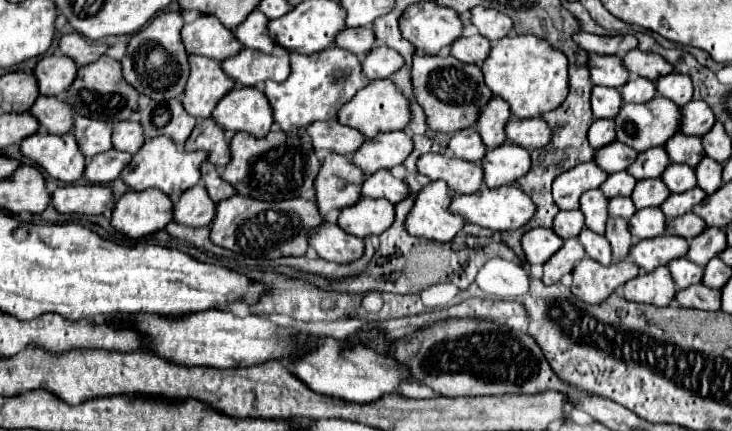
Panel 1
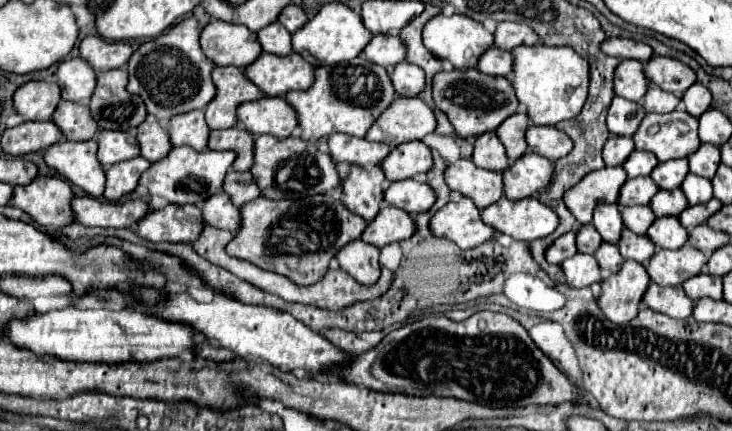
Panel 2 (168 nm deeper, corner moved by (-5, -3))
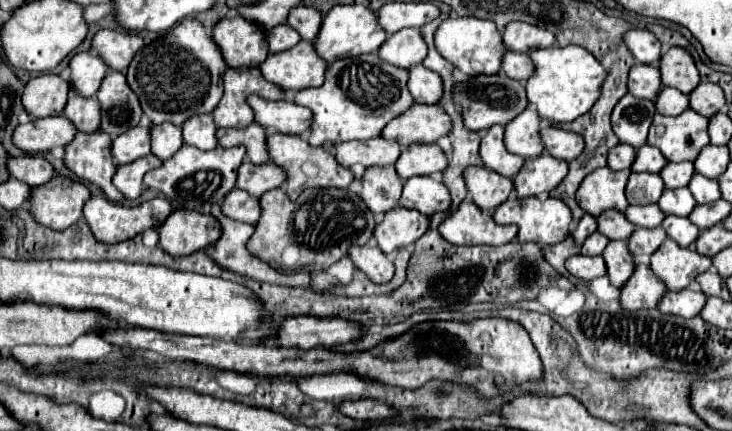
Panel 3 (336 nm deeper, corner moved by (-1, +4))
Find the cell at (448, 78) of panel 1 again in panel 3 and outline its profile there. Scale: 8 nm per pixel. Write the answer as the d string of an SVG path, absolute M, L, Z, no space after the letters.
M504 73L496 75L474 75L464 83L456 83L452 91L452 101L462 107L462 121L466 129L472 131L484 131L492 125L506 125L512 121L526 105L526 93L524 93L524 83L506 77Z

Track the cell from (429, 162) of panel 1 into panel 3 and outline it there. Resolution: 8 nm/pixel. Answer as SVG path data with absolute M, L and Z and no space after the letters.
M478 165L464 169L464 183L468 185L468 195L472 201L486 211L494 211L514 191L512 179Z

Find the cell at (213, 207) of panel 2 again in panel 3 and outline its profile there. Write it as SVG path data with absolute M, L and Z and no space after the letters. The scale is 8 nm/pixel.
M232 189L232 193L228 193L228 197L224 197L224 203L220 205L220 209L226 217L244 221L250 225L256 225L256 221L260 217L258 197L250 197L246 191L240 191L240 189Z

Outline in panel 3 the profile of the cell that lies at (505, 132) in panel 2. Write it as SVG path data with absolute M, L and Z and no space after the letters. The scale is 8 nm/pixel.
M528 105L520 115L512 119L504 127L504 145L510 153L516 153L520 157L536 157L542 153L540 143L540 117L536 113L534 105Z

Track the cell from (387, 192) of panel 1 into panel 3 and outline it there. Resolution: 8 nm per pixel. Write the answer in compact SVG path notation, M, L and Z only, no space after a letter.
M410 177L404 183L400 205L406 209L416 209L424 215L434 215L436 211L448 211L450 193L444 183L432 177Z

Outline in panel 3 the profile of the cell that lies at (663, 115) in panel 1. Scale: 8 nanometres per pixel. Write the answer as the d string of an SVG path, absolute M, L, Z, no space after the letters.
M686 109L676 117L656 113L648 131L648 145L658 147L668 161L694 161L700 149L710 143L706 127L708 119L694 109Z

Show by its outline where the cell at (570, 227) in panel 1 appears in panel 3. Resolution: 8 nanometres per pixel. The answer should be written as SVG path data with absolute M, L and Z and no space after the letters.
M596 231L596 233L586 237L586 241L582 243L580 253L582 255L600 255L604 251L604 245L608 245L608 239Z

